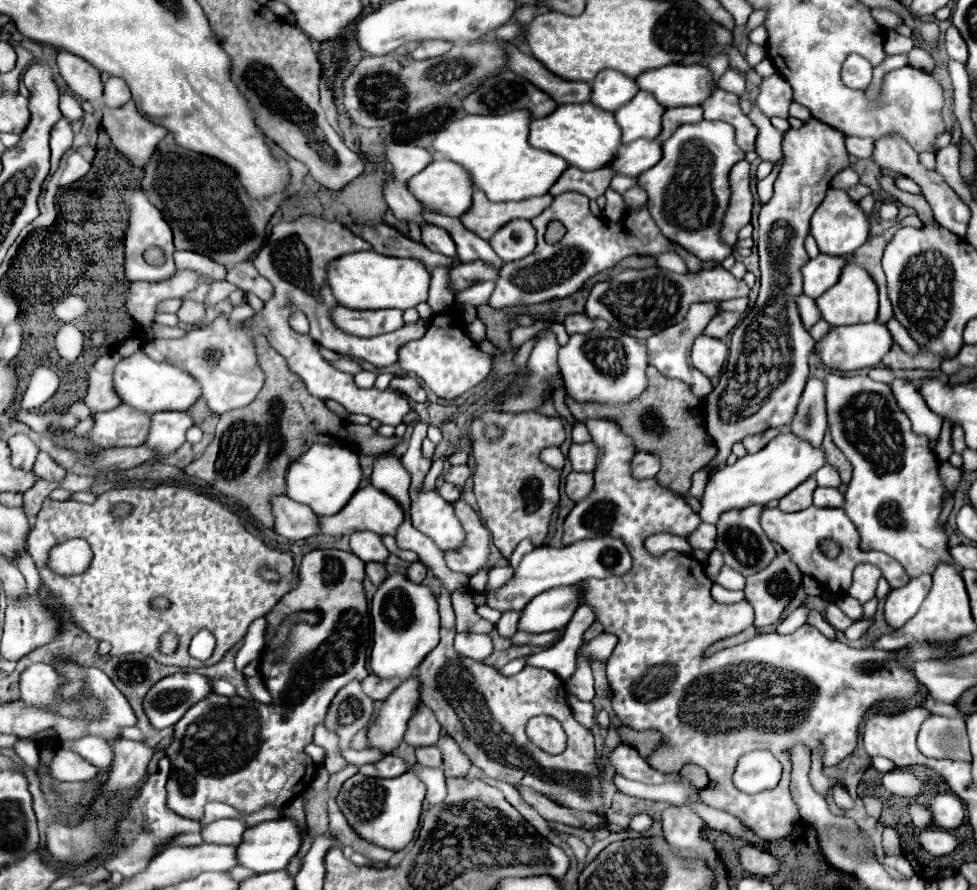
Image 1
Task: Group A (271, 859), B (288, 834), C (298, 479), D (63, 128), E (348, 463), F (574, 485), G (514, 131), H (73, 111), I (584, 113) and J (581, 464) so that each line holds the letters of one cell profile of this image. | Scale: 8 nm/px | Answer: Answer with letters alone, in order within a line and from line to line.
A B
C E
D
F
G
H
I
J

